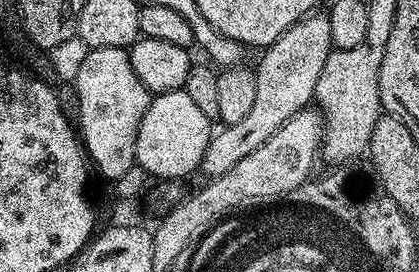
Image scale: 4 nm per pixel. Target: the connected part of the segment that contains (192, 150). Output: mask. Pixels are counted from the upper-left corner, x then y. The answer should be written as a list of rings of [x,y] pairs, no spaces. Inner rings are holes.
[[[183,89],[153,95],[139,125],[136,166],[143,168],[154,180],[181,181],[177,179],[187,178],[192,171],[200,168],[207,153],[211,138],[209,127],[211,120],[192,103]]]

